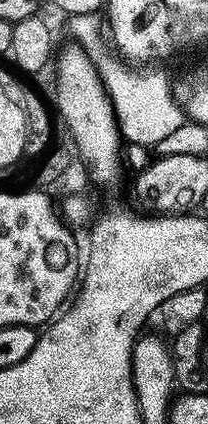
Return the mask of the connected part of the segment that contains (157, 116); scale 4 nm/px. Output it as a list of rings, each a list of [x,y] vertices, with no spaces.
[[[83,32],[77,36],[77,40],[89,54],[107,88],[124,141],[128,145],[136,144],[139,148],[155,148],[173,139],[182,130],[185,116],[173,95],[172,81],[167,81],[163,76],[142,76],[139,73],[142,71],[116,55],[108,37],[104,33],[103,36],[99,32]]]

